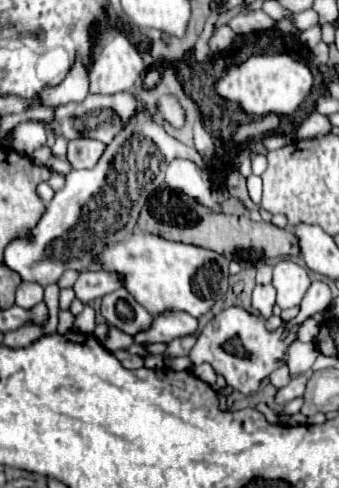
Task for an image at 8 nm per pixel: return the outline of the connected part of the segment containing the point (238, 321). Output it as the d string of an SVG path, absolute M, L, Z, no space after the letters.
M241 307L223 309L205 325L203 333L199 335L195 347L189 353L189 359L193 361L193 365L209 363L215 369L215 373L227 379L229 387L241 391L243 395L249 395L259 389L263 379L267 379L271 371L279 367L279 363L287 359L287 349L295 341L297 327L293 327L289 337L283 341L281 341L281 331L283 327L277 329L275 333L269 333L263 317L255 317Z

